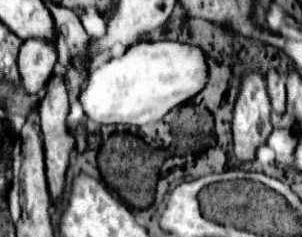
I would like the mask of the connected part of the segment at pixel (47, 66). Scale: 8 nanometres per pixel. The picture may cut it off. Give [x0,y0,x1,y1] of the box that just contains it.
[18,38,56,94]

